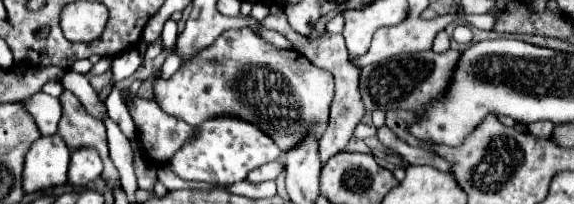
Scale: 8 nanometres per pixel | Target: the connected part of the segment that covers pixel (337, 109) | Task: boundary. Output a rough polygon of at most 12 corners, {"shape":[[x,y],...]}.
{"shape":[[320,33],[294,45],[336,81],[320,159],[344,151],[364,117],[344,37]]}

